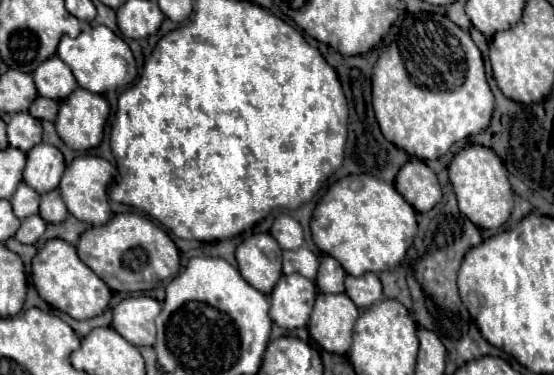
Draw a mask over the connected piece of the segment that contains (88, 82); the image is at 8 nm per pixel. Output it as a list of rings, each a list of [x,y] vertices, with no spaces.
[[[88,26],[76,38],[62,36],[56,54],[60,56],[60,60],[64,60],[70,66],[76,82],[82,88],[88,88],[90,92],[96,92],[96,94],[104,94],[108,90],[128,86],[136,80],[136,74],[138,74],[132,50],[108,26]]]

